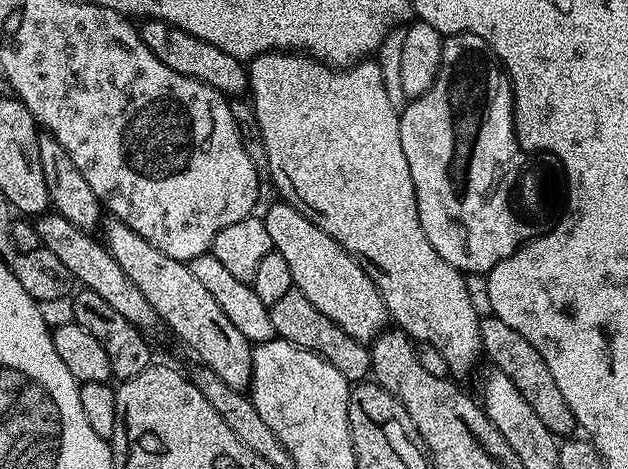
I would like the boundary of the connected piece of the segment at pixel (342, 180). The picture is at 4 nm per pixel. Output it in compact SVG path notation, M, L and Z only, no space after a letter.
M281 50L278 52L264 52L260 56L253 56L247 61L248 69L248 92L250 103L256 112L258 126L262 130L262 138L266 146L266 158L268 159L267 175L272 176L276 188L281 192L283 199L294 210L298 210L314 226L326 230L342 250L349 252L352 257L362 266L362 270L374 282L374 286L382 294L384 304L388 307L389 317L397 320L399 327L407 332L413 341L425 340L430 346L442 350L442 358L446 358L446 366L449 373L468 372L476 364L476 359L481 359L480 347L480 321L476 315L474 306L470 306L470 294L466 294L465 273L455 268L446 258L442 258L430 246L430 238L426 238L426 230L422 230L422 222L418 214L418 202L414 190L414 178L410 178L410 166L406 163L406 154L402 154L402 138L400 137L400 112L390 106L389 97L386 95L386 87L382 80L382 71L379 70L377 61L365 58L351 66L333 66L322 64L319 60L312 59L307 54Z

